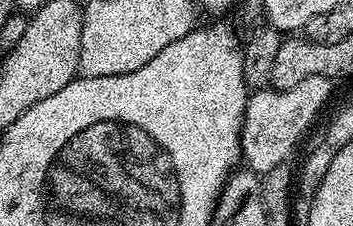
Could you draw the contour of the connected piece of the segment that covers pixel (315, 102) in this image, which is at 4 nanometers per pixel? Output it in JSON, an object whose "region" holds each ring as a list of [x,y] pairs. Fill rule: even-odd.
{"region":[[[313,76],[304,78],[300,86],[277,89],[273,86],[255,91],[246,101],[246,113],[242,119],[242,155],[241,159],[246,160],[245,167],[255,174],[261,174],[272,170],[272,166],[280,166],[287,163],[298,144],[298,139],[310,128],[310,123],[318,116],[318,111],[330,100],[331,77]]]}

